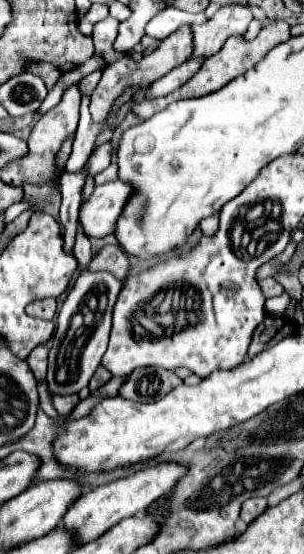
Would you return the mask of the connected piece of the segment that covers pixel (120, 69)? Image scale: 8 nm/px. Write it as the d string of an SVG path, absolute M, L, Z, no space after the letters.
M182 27L180 31L172 33L170 37L166 37L162 41L162 45L152 51L150 55L144 55L140 61L124 55L120 61L112 63L110 67L104 69L104 75L100 79L100 83L96 85L96 89L92 91L92 103L90 103L90 113L92 113L92 121L100 123L104 121L104 117L108 115L108 109L112 107L112 101L116 101L116 97L126 89L126 85L134 85L134 87L146 87L150 83L154 83L156 79L164 77L168 71L172 71L174 67L182 65L184 61L188 61L188 53L192 53L192 31L190 27Z

